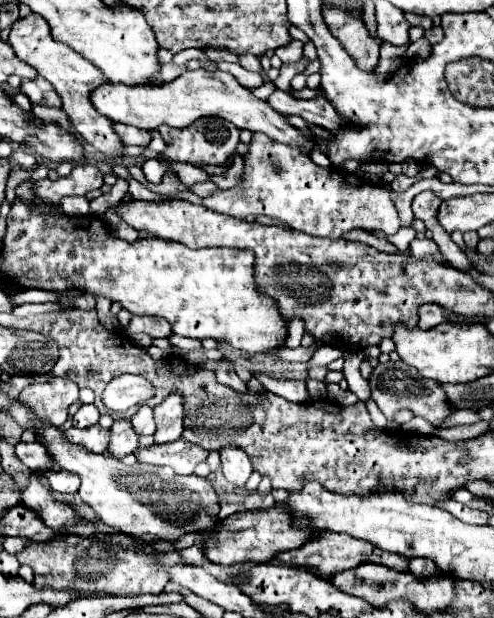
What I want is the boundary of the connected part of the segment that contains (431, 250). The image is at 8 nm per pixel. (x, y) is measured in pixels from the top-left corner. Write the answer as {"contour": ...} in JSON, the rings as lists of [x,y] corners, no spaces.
{"contour":[[[415,239],[415,241],[411,241],[409,251],[413,257],[435,257],[437,261],[445,263],[443,253],[439,251],[439,247],[435,245],[433,239]]]}

